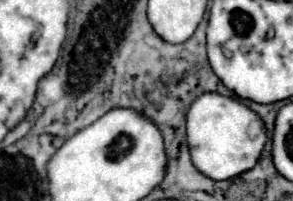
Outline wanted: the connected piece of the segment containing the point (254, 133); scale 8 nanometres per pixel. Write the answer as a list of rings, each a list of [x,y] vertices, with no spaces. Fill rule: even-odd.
[[[204,93],[186,113],[186,139],[194,167],[214,181],[224,181],[256,165],[266,143],[266,129],[262,119],[246,105],[218,93]]]

